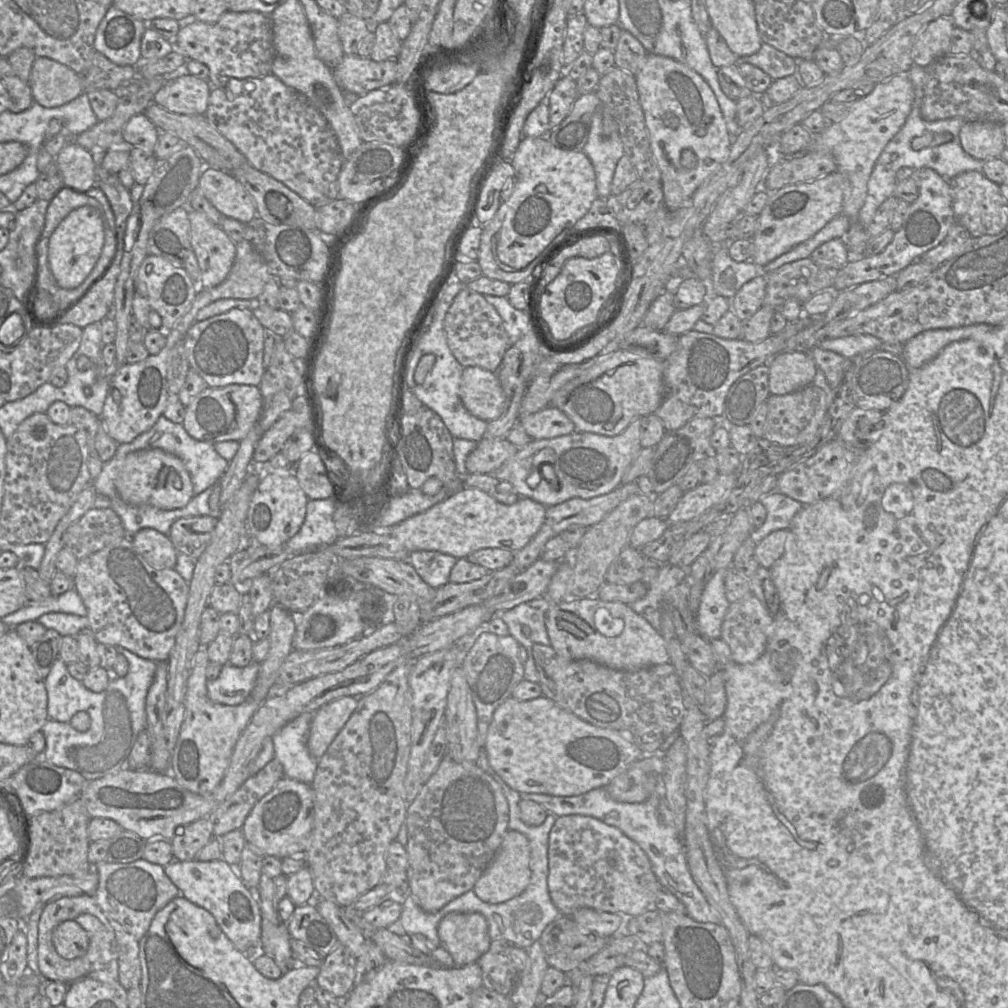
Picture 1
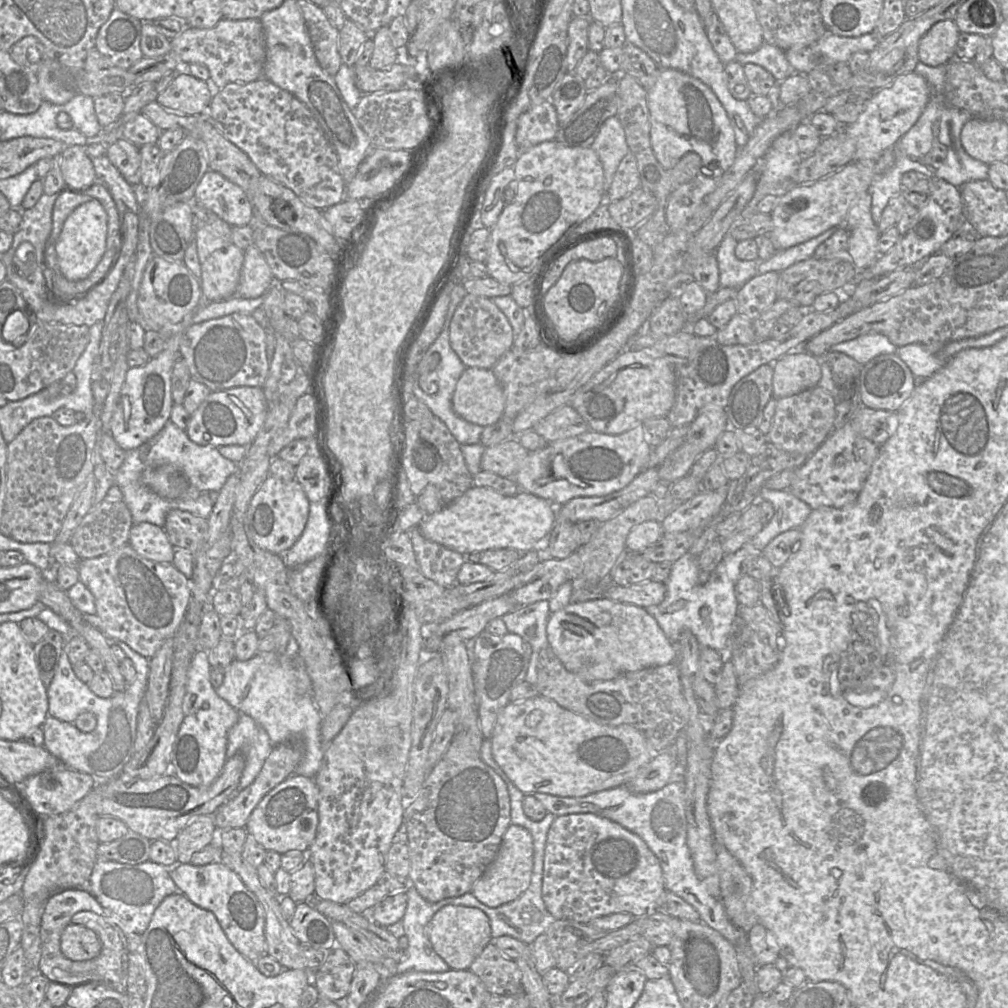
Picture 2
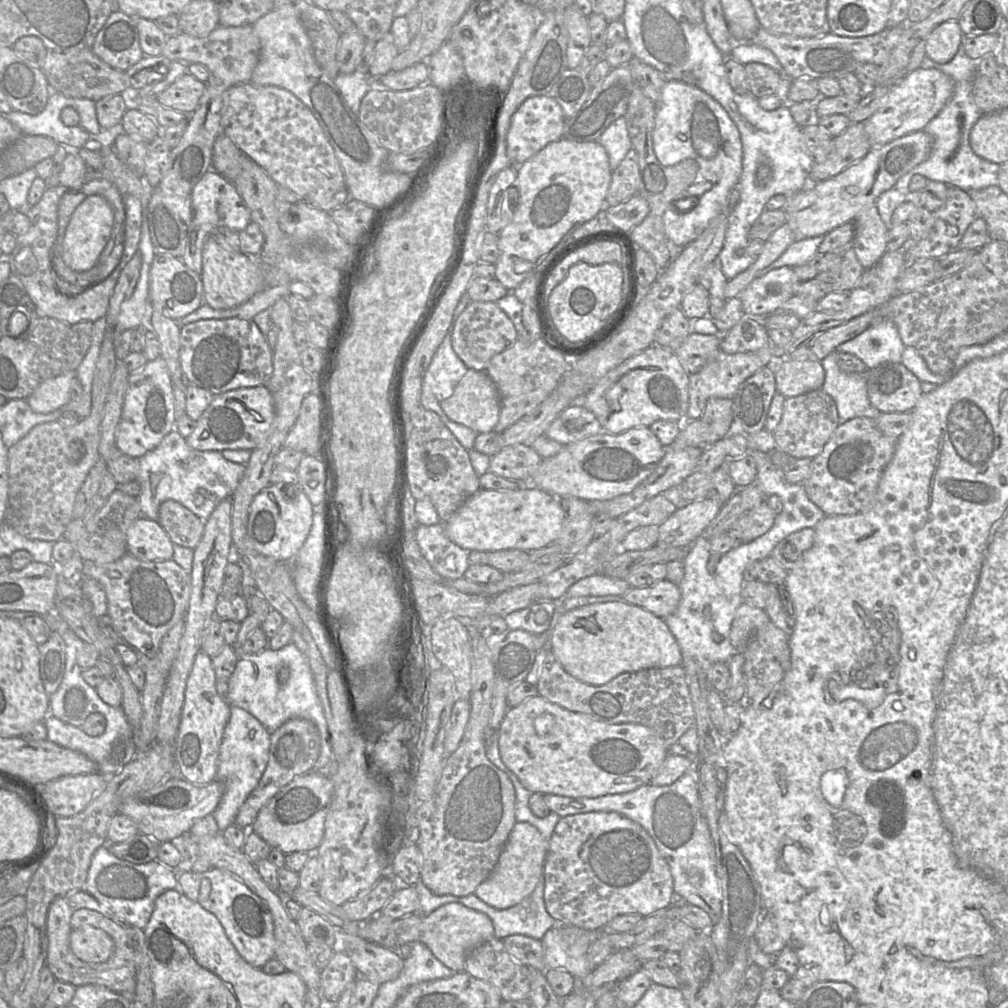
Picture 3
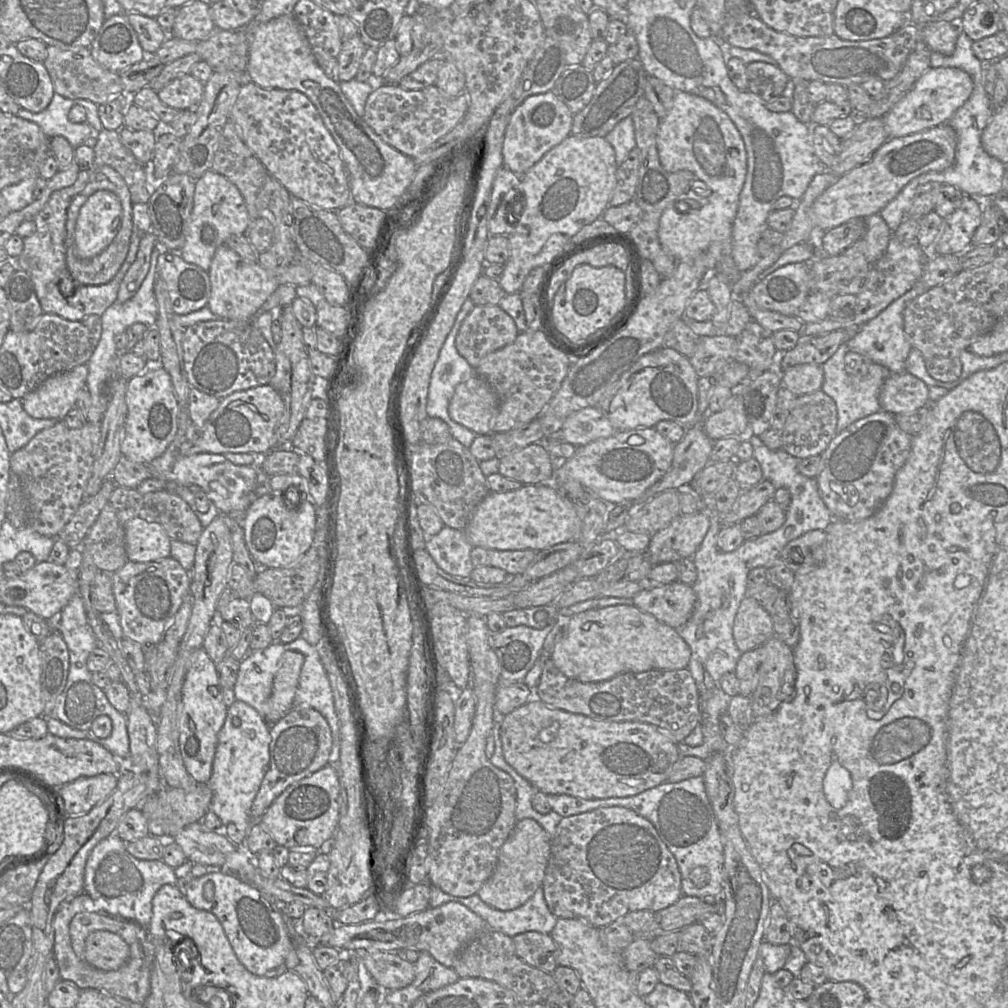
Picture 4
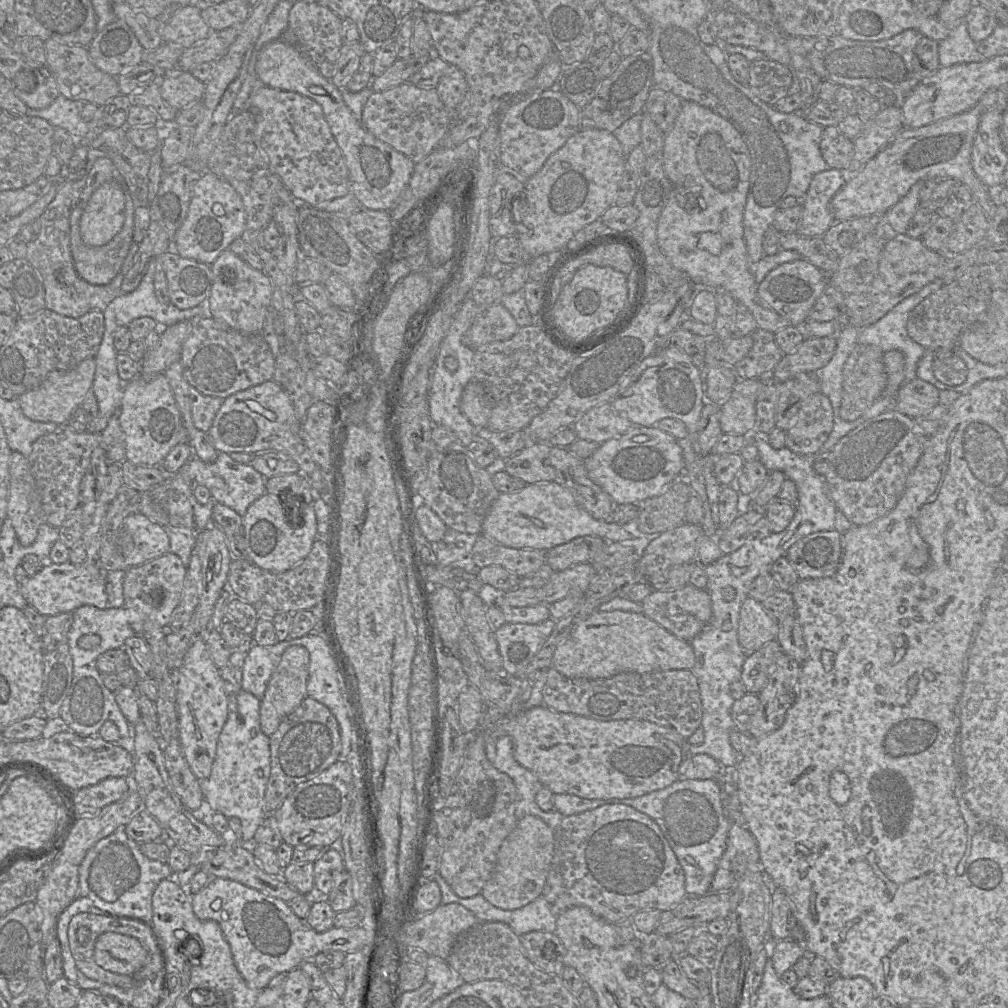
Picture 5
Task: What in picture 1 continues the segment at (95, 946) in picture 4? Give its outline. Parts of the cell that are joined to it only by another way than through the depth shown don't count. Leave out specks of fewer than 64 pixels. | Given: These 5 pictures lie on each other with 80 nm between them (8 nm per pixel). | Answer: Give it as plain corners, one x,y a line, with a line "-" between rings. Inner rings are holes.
67,920
54,928
52,942
61,957
75,959
87,953
90,940
87,932
75,920

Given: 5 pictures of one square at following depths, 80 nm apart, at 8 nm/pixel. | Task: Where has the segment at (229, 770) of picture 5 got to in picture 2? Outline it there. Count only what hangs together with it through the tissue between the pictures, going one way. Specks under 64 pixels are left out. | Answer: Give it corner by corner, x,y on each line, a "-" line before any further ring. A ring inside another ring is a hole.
240,713
238,721
228,732
227,759
241,753
245,758
238,790
248,787
260,773
272,751
272,743
263,727
252,717

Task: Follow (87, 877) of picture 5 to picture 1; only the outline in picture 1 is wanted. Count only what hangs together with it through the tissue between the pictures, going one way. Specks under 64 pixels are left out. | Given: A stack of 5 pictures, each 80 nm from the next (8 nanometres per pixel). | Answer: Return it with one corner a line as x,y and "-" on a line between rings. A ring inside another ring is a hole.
144,859
131,863
99,862
94,865
99,883
93,894
100,905
104,924
117,922
136,940
140,941
147,933
156,913
171,900
181,895
180,890
166,875
164,867

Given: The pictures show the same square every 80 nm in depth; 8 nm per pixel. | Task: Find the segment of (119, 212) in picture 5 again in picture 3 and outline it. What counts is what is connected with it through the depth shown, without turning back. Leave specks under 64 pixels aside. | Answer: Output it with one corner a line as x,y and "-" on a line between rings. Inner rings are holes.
89,195
71,215
67,225
63,244
62,259
66,266
75,272
90,270
98,261
105,248
113,226
113,211
101,195

